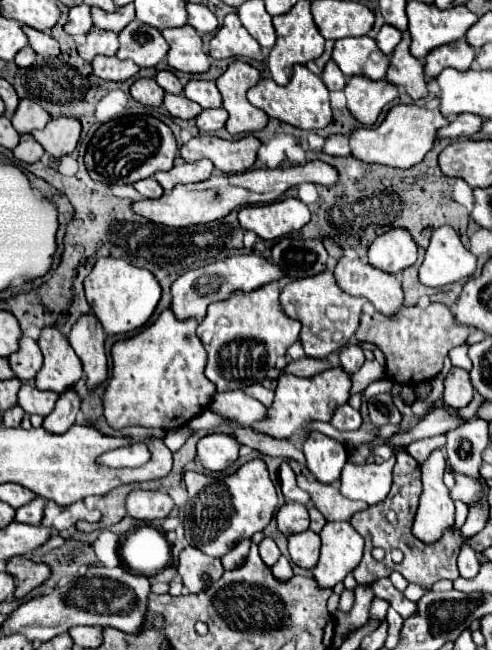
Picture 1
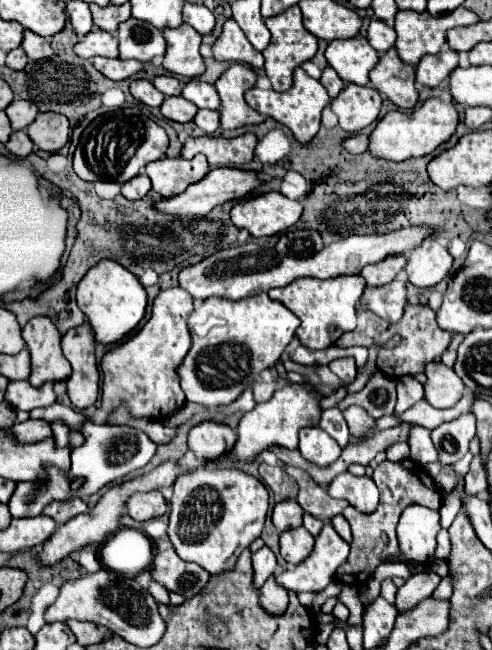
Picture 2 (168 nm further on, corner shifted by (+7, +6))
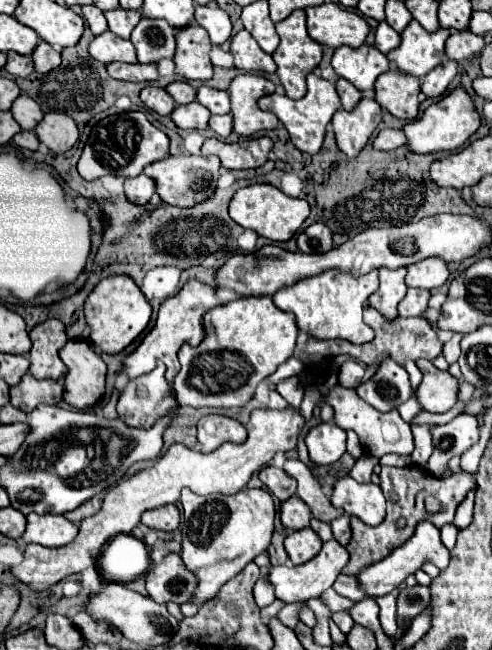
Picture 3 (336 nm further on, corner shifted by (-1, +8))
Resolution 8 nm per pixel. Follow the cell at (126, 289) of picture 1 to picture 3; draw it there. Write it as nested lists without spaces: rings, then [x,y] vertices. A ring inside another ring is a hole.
[[[111,275],[101,279],[89,293],[85,301],[85,319],[91,327],[91,343],[105,353],[119,353],[147,327],[151,319],[151,305],[129,275]]]

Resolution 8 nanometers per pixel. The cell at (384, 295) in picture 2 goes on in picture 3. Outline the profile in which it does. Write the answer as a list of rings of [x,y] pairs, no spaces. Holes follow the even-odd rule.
[[[417,287],[407,289],[405,299],[397,307],[399,317],[419,317],[419,315],[423,315],[423,311],[427,309],[427,301],[429,301],[427,289],[417,289]]]

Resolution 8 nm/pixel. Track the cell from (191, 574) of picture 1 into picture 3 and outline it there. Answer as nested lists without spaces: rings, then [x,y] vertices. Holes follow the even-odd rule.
[[[169,553],[161,563],[151,565],[147,573],[147,593],[159,603],[187,603],[195,597],[197,577],[185,567],[179,553]]]

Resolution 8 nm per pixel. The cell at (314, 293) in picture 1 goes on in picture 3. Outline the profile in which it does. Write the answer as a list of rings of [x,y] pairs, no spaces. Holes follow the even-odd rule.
[[[333,269],[331,273],[319,273],[319,277],[307,277],[307,281],[291,285],[291,289],[279,289],[279,293],[273,295],[273,303],[283,311],[295,313],[299,329],[315,339],[347,339],[359,345],[373,339],[373,329],[363,323],[363,305],[375,289],[377,271],[351,277],[349,273]]]

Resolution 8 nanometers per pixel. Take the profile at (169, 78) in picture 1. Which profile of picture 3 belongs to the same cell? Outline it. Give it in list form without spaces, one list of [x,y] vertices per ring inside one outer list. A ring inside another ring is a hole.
[[[173,81],[173,83],[169,83],[167,85],[167,91],[169,91],[169,95],[179,103],[179,105],[187,105],[187,103],[191,103],[191,101],[195,101],[195,89],[189,85],[189,83],[185,83],[185,81]]]

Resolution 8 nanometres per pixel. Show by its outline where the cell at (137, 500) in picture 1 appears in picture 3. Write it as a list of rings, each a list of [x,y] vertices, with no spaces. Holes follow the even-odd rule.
[[[163,505],[163,507],[155,507],[155,509],[145,511],[141,517],[141,523],[151,529],[173,531],[181,523],[181,513],[179,513],[177,505]]]

